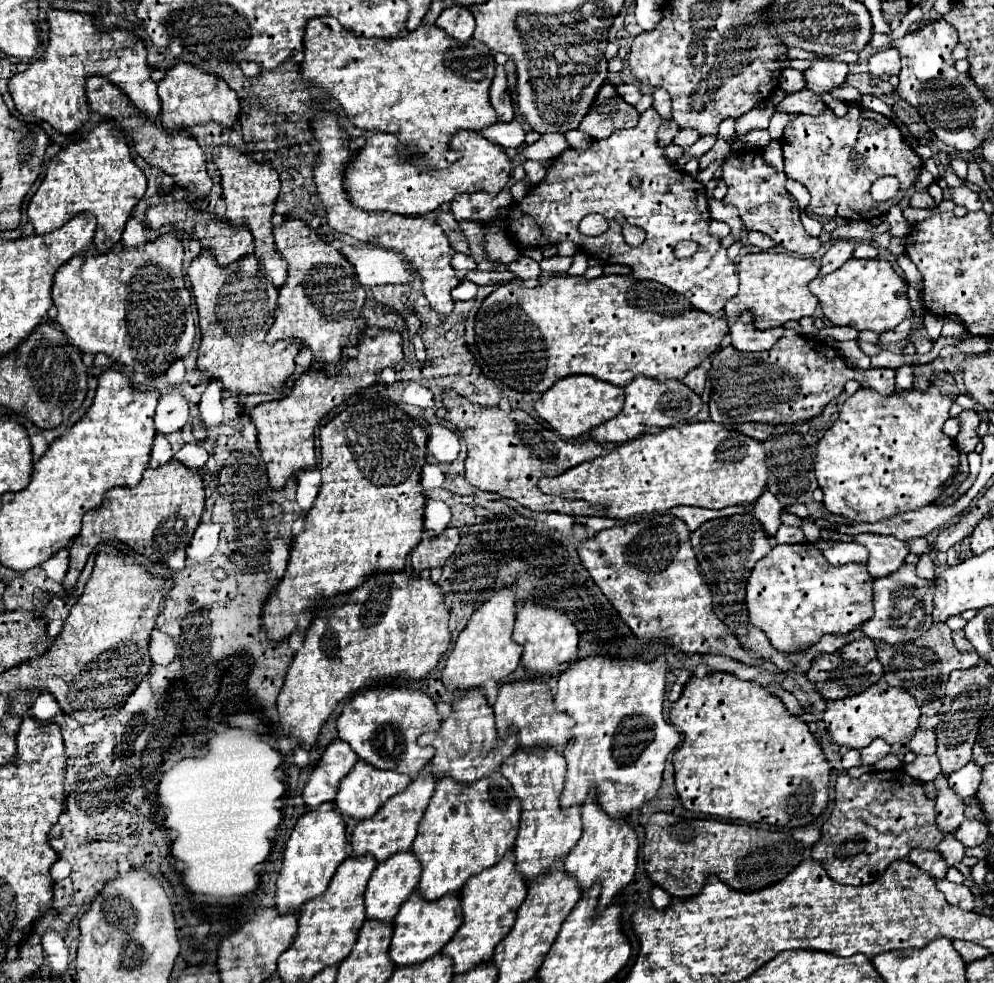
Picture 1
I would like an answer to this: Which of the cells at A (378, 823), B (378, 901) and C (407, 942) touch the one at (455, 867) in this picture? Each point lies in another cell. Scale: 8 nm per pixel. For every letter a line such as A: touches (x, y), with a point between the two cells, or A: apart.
A: touches (423, 816)
B: touches (420, 868)
C: touches (436, 899)

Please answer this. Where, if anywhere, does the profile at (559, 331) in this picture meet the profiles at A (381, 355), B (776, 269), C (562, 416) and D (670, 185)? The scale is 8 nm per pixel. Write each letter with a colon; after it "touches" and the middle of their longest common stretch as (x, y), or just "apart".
A: apart
B: touches (726, 317)
C: touches (586, 374)
D: touches (677, 293)

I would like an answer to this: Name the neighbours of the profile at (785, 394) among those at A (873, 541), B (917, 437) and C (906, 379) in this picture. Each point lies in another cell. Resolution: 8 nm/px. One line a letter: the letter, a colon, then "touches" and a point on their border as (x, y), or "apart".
A: apart
B: touches (877, 391)
C: touches (894, 380)

